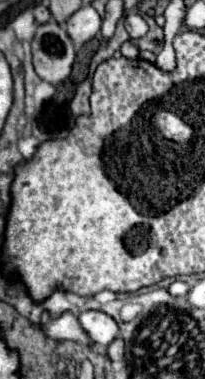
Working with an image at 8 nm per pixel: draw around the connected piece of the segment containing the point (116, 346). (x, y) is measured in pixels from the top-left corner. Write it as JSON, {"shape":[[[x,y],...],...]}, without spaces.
{"shape":[[[115,338],[115,340],[109,344],[107,356],[109,356],[109,360],[113,360],[113,362],[123,360],[123,340],[121,340],[121,338]]]}

